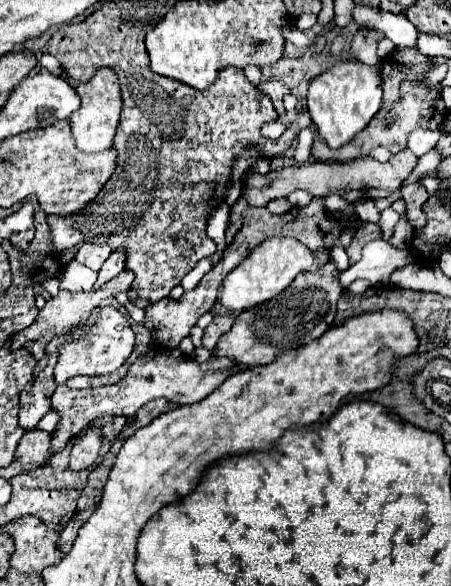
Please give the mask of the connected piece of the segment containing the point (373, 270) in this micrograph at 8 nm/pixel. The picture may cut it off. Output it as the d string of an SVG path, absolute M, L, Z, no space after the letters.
M382 239L370 241L364 245L362 251L364 263L354 263L346 271L340 271L338 283L342 289L348 289L350 283L356 279L368 279L372 285L388 285L390 273L394 269L417 263L420 259L411 247L397 249Z

